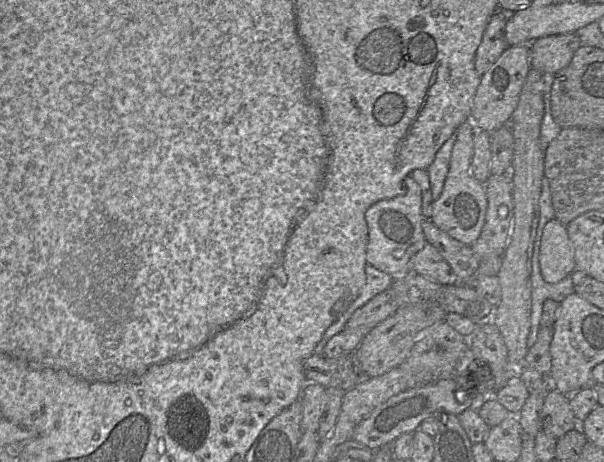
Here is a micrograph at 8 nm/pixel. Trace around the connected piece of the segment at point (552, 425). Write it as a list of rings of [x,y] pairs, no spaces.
[[[551,388],[542,407],[542,430],[556,439],[580,425],[570,405],[570,396]]]

